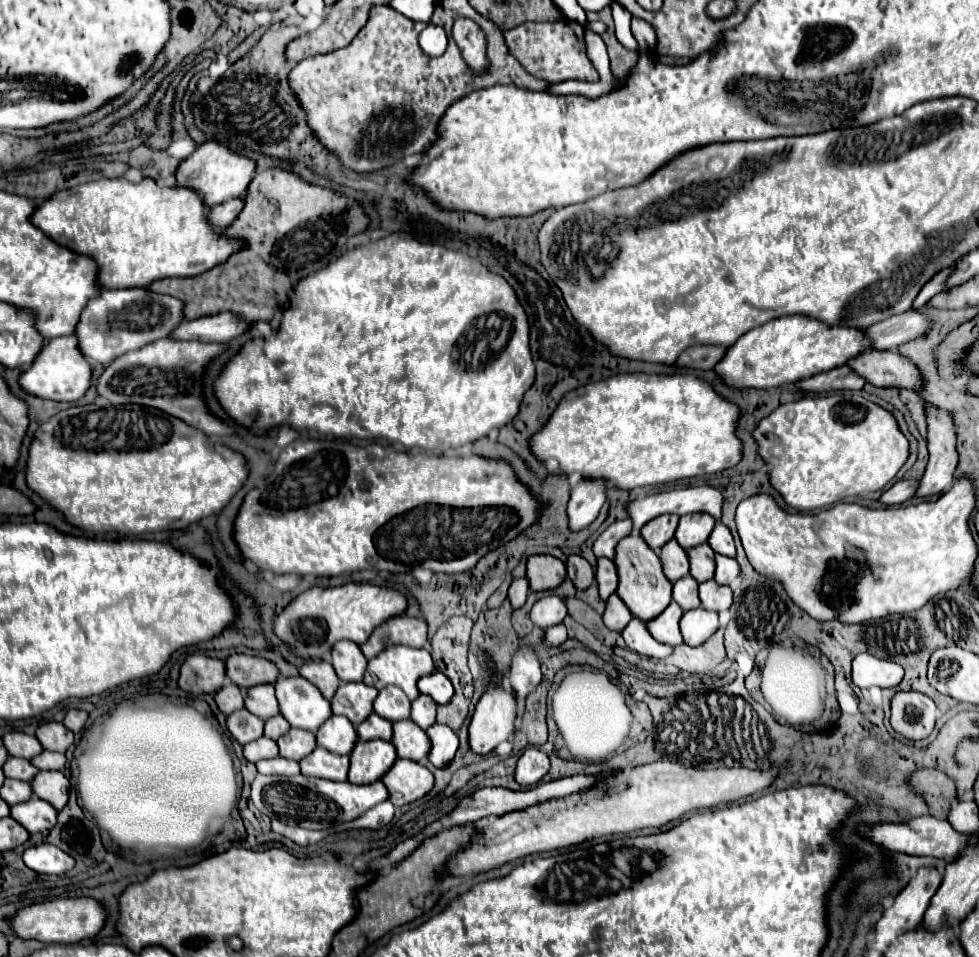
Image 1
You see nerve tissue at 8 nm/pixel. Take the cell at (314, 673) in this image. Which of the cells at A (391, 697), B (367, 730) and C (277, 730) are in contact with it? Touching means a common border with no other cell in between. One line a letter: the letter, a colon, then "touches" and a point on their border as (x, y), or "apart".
A: apart
B: apart
C: apart

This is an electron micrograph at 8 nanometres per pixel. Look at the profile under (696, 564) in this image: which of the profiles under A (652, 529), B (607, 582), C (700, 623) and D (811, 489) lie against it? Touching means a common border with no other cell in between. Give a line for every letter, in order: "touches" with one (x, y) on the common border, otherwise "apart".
A: apart
B: apart
C: apart
D: apart

